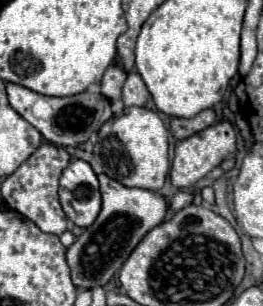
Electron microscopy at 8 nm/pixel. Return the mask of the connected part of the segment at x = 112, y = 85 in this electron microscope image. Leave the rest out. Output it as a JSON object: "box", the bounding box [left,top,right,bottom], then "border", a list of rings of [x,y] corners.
{"box":[100,64,128,100],"border":[[[112,64],[102,76],[102,82],[100,82],[102,94],[110,100],[120,98],[120,90],[122,90],[122,84],[126,82],[126,76],[128,76],[128,72],[120,64]]]}

